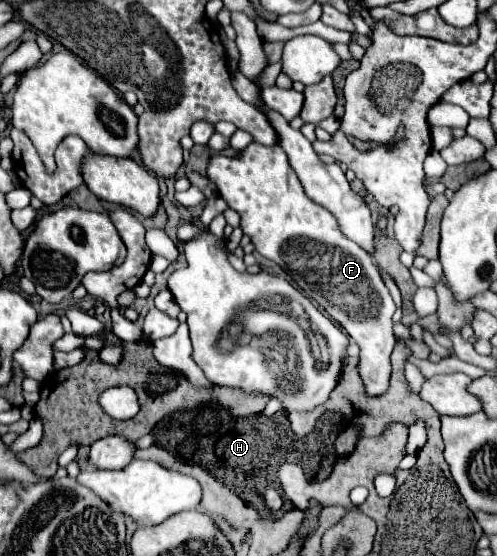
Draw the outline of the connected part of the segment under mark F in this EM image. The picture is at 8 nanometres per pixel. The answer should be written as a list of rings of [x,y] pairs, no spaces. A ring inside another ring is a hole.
[[[252,142],[248,148],[240,150],[238,156],[212,154],[206,168],[206,176],[212,184],[216,184],[218,196],[226,200],[228,208],[240,214],[240,228],[244,236],[252,240],[254,250],[264,258],[276,262],[284,272],[288,272],[292,280],[302,288],[302,292],[320,308],[324,308],[324,312],[332,320],[336,320],[348,332],[348,336],[360,346],[358,374],[364,382],[366,396],[374,398],[388,392],[392,372],[390,354],[396,344],[396,336],[392,330],[394,328],[392,314],[396,306],[372,254],[360,248],[356,242],[342,236],[342,232],[336,228],[338,226],[336,218],[304,194],[304,188],[280,146],[260,146],[258,142]]]

